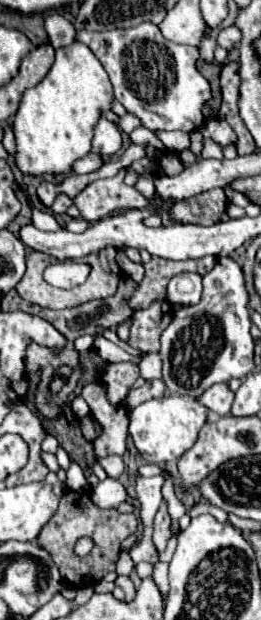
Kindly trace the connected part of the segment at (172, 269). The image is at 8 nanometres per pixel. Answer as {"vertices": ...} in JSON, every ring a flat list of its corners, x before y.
{"vertices":[[208,255,204,259,190,259,190,261,166,261,160,257,152,257,144,265,146,275,144,275,142,283,138,285,138,289,134,291,134,295,130,299,130,307,142,309,142,307,148,307,156,299,164,299,166,285,174,275,178,275,182,271,194,271,198,275,206,275,214,265,216,265,216,259,212,255]]}

